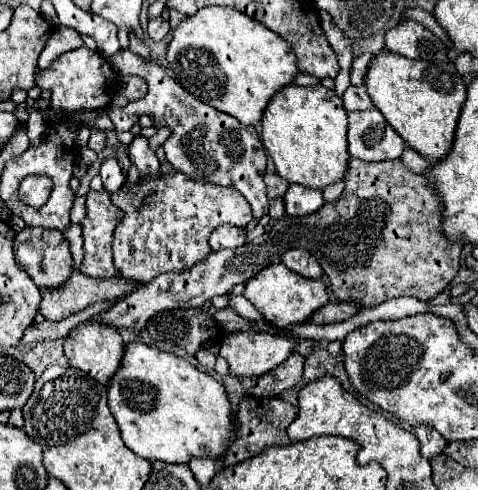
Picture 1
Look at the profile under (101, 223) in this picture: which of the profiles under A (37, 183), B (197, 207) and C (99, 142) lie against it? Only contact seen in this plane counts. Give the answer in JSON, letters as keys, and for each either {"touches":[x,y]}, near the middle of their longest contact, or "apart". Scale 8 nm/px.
{"A":"apart","B":{"touches":[114,232]},"C":"apart"}

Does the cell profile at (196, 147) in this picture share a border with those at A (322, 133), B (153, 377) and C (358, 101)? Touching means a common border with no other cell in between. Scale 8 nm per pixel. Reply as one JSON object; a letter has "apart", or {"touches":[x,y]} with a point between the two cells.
{"A":{"touches":[264,147]},"B":"apart","C":"apart"}

